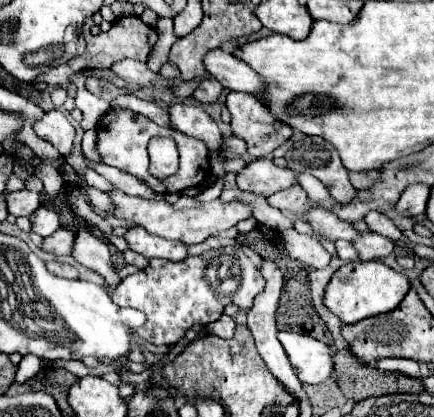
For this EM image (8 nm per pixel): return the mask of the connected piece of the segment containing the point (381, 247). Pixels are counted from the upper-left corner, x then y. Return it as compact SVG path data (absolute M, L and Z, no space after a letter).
M367 232L367 234L361 234L359 240L353 242L353 246L357 248L359 252L359 258L361 260L379 260L379 258L387 258L393 254L393 240L381 236L381 234L375 234L375 232Z

